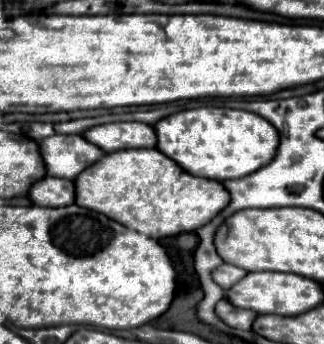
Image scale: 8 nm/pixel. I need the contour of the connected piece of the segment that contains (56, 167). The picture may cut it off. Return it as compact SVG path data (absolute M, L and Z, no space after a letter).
M81 134L49 136L39 142L39 152L43 156L47 176L67 180L73 180L79 172L103 156L103 150L91 146L91 142L87 142Z

